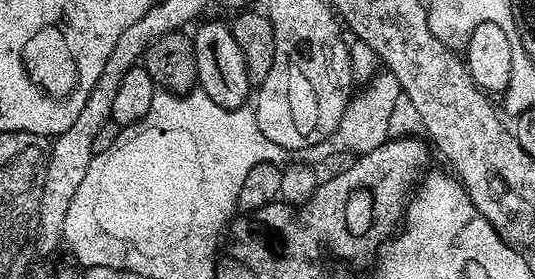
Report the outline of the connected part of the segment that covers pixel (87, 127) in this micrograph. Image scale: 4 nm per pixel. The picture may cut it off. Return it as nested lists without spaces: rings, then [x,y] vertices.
[[[133,35],[118,36],[118,44],[114,44],[114,52],[106,60],[106,68],[102,68],[102,76],[98,76],[98,84],[86,96],[86,104],[82,104],[82,112],[78,112],[78,120],[66,128],[66,132],[55,135],[51,143],[50,153],[42,171],[42,189],[40,195],[40,209],[38,211],[38,225],[34,230],[34,246],[40,254],[48,254],[62,246],[64,237],[64,221],[66,208],[70,208],[70,200],[74,200],[74,192],[78,192],[78,184],[86,176],[86,168],[90,168],[90,160],[94,153],[92,145],[98,128],[110,121],[114,92],[118,92],[118,84],[122,84],[122,76],[134,65],[145,51],[143,41],[134,40]]]

